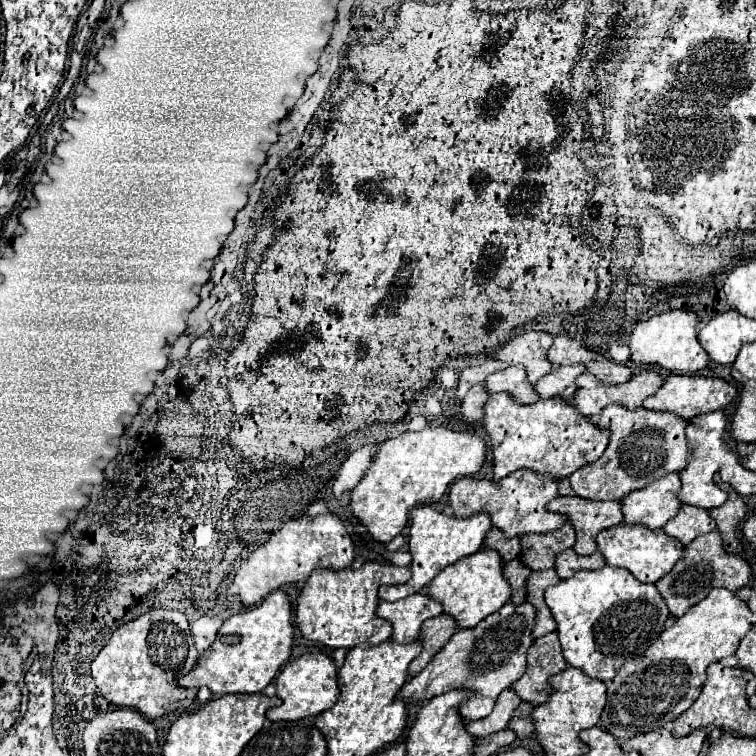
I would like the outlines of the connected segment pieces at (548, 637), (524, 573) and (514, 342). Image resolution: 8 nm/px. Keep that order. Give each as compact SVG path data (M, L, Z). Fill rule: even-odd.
M553 632L545 634L527 650L527 670L515 684L511 684L511 690L523 702L539 706L547 700L547 694L551 692L549 678L557 672L563 672L565 668L567 664L561 654L559 638Z
M515 558L503 566L503 576L507 578L507 582L511 586L511 604L519 606L521 602L525 602L525 580L529 574L531 574L531 570L523 568L519 558Z
M525 332L517 338L511 338L503 348L499 348L493 358L505 364L521 364L527 368L541 368L545 364L545 372L551 370L551 362L547 360L547 350L551 346L553 336L547 332Z

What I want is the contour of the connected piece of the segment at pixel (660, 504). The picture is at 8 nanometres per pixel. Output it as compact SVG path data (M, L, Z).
M679 472L675 474L667 474L655 482L651 482L647 488L643 490L633 490L631 494L627 494L621 500L621 512L623 512L623 524L641 524L647 526L649 530L659 530L671 516L675 516L675 512L679 512L679 500L675 500L675 492L679 490Z

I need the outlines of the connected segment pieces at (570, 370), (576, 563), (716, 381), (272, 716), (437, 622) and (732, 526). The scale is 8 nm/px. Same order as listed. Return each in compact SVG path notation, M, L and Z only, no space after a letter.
M575 364L575 366L561 366L551 370L549 374L545 374L535 386L533 390L539 394L539 398L547 400L547 398L561 398L561 400L571 400L571 396L575 394L575 378L579 374L583 374L585 368L583 364Z
M569 548L569 550L563 550L559 552L559 556L555 558L555 570L557 570L557 576L561 580L567 580L573 572L579 572L579 570L599 570L603 568L603 556L599 556L599 552L591 554L591 556L575 556L575 550Z
M669 376L659 392L643 402L643 408L657 412L673 412L683 420L691 420L691 416L703 412L715 412L727 408L737 398L737 388L731 382L721 378L703 378L703 376Z
M323 652L303 654L299 660L289 662L281 670L281 674L275 678L275 688L277 688L277 698L281 698L283 704L267 712L267 718L271 722L293 722L293 720L301 720L307 716L317 716L323 710L331 708L335 700L339 698L337 668L333 660Z
M447 614L425 620L423 626L421 626L421 632L419 632L419 640L423 644L423 650L421 650L419 658L415 658L409 664L407 674L417 676L431 662L431 658L447 644L447 640L455 634L455 630L457 630L457 626L455 626L453 618L447 616Z
M727 492L727 500L719 508L709 510L711 518L717 522L717 530L723 536L723 548L729 554L737 554L743 548L739 536L739 524L747 514L747 508L737 492Z

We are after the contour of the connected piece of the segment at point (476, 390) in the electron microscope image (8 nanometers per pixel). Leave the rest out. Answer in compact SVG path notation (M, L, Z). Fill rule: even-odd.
M483 384L473 386L465 400L461 402L461 418L465 424L477 424L483 418L483 404L487 402L487 394L483 392Z

